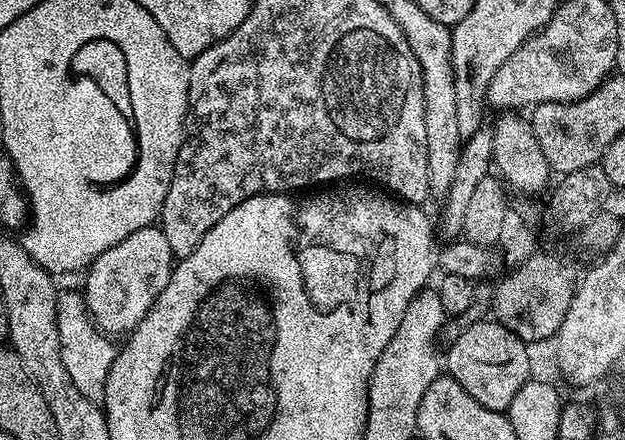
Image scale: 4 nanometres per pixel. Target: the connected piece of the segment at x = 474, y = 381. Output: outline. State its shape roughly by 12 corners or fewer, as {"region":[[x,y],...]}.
{"region":[[493,320],[463,327],[447,373],[507,411],[529,382],[528,347]]}

